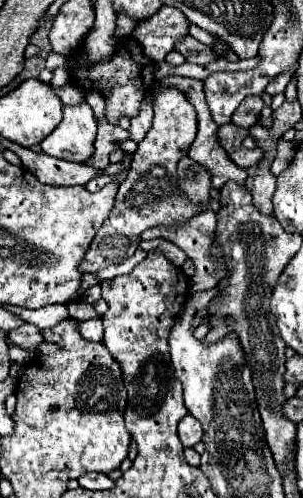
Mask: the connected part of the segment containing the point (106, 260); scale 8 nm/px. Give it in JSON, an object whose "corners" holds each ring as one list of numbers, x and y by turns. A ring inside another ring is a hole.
{"corners":[[155,81,149,91,153,93,153,125,133,153,129,175,119,185,113,211,93,237,91,247,79,263,81,273,97,273,111,263,131,257,145,229,187,221,199,213,197,207,189,207,189,203,185,203,185,195,181,195,177,187,177,161,189,153,189,145,197,135,197,111,189,97,177,87]]}

